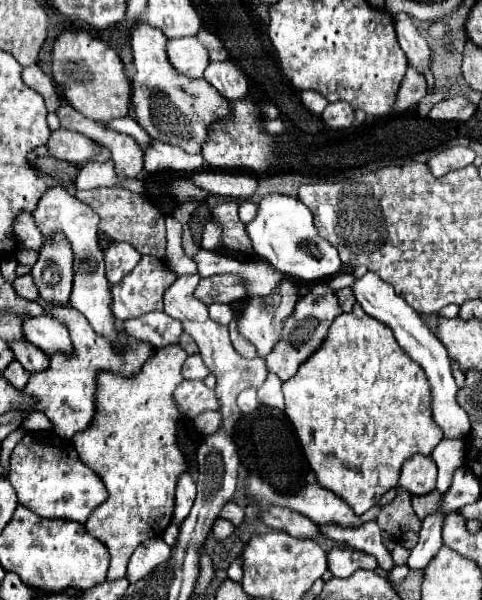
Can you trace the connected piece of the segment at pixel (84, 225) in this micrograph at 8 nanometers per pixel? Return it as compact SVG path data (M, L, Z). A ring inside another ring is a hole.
M63 187L49 189L41 201L39 207L33 211L35 223L43 235L51 235L53 231L63 231L67 239L71 241L73 255L75 255L75 279L73 279L73 291L69 305L75 307L79 313L87 317L91 327L105 339L115 339L115 317L111 313L111 291L109 281L105 277L105 263L103 263L103 251L97 243L97 225L99 215L83 201L79 201L75 195L71 195Z

